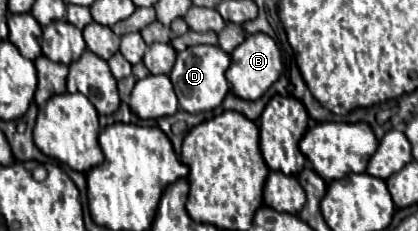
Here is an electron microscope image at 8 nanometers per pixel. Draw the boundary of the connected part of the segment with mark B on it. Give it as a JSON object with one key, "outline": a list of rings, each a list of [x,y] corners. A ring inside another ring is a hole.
{"outline":[[[247,34],[245,42],[239,44],[231,54],[227,80],[235,96],[239,96],[241,100],[253,102],[253,100],[259,100],[269,90],[269,86],[281,76],[281,72],[283,72],[283,62],[281,62],[281,54],[273,38],[267,34]]]}

